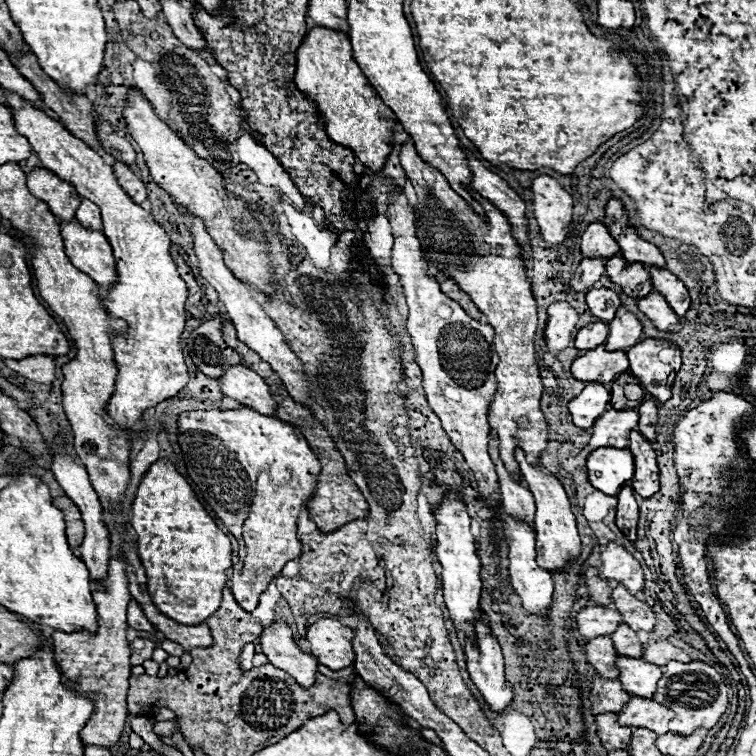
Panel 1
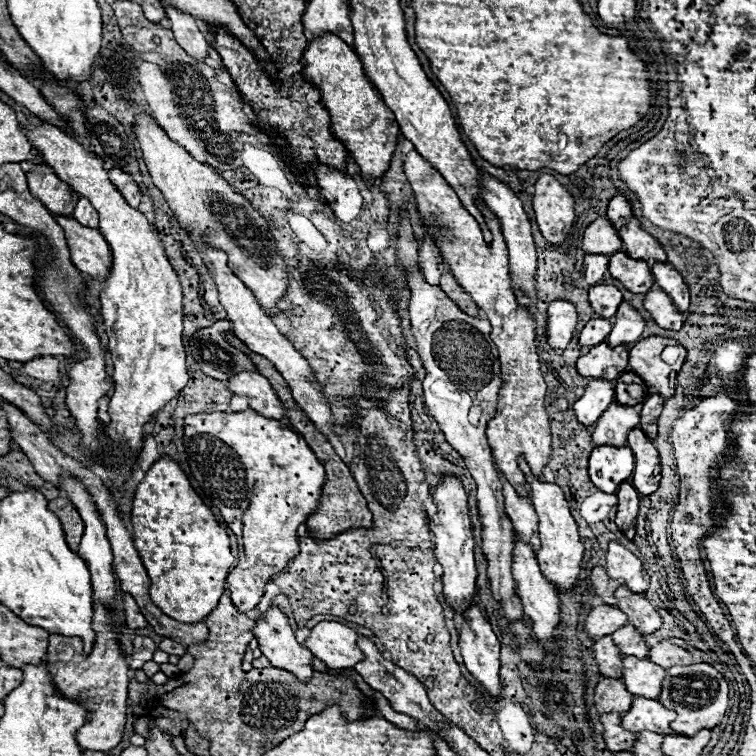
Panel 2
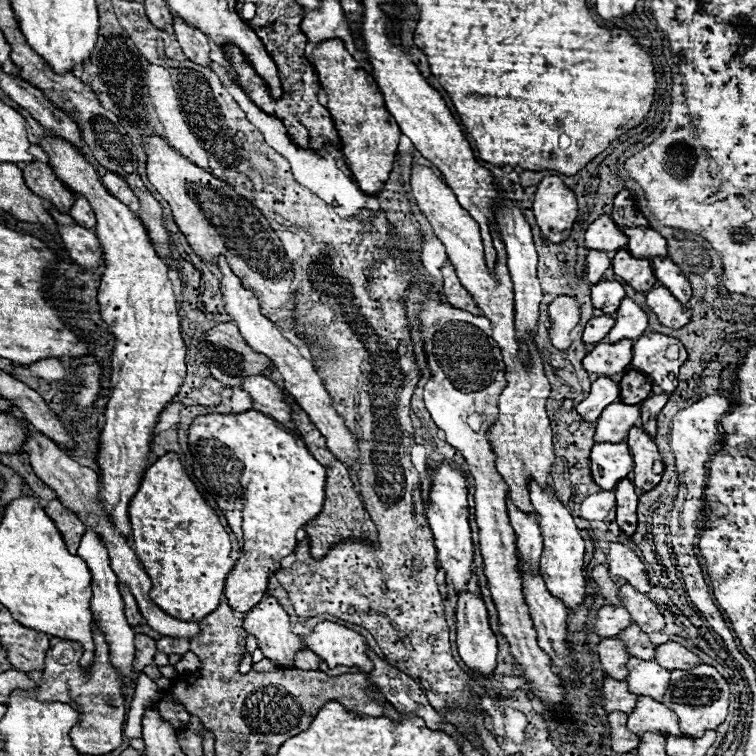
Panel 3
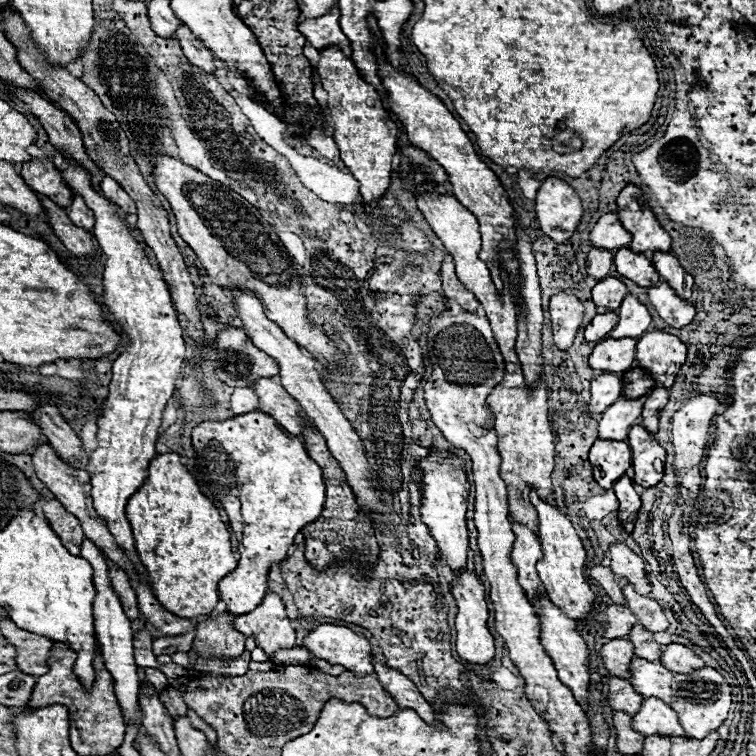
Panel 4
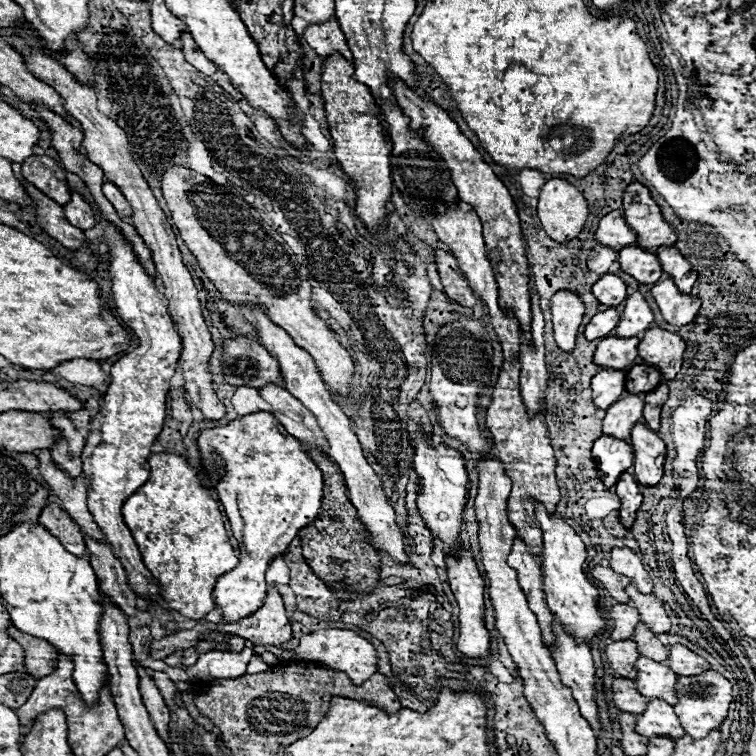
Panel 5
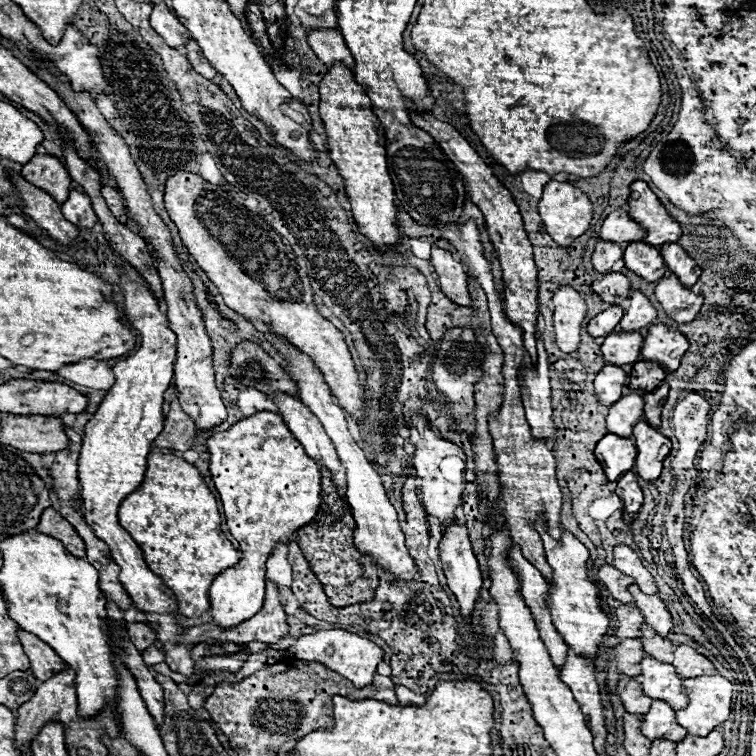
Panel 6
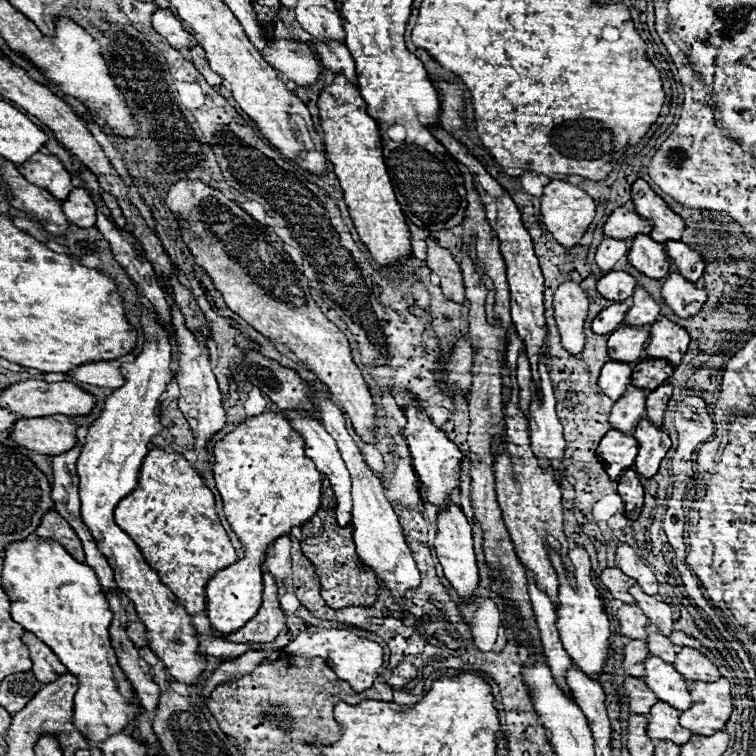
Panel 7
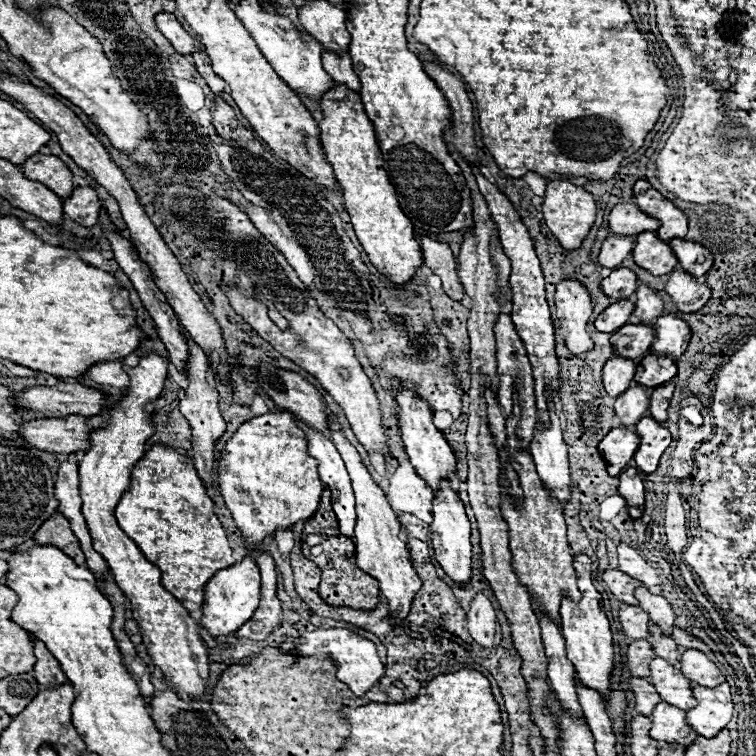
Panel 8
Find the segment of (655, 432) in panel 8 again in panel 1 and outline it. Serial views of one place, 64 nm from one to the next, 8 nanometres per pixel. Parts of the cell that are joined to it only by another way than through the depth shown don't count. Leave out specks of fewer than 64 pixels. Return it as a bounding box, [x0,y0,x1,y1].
[630,432,658,498]

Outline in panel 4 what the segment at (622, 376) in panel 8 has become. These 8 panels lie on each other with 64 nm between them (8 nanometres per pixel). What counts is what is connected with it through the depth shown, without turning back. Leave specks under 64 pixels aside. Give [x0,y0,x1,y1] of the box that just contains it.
[588,374,622,412]

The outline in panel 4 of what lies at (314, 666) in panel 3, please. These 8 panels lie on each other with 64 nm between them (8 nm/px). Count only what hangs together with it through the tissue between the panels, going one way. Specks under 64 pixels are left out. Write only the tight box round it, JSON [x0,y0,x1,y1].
[273,647,312,665]

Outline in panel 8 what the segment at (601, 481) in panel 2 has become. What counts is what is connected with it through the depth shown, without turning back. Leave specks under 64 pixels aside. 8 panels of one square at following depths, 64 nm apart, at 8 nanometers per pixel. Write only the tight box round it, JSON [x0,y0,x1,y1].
[598,426,640,476]

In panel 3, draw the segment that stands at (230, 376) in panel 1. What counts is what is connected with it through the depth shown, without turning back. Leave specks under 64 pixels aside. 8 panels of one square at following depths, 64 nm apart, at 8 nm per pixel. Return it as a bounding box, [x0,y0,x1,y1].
[240,376,296,430]

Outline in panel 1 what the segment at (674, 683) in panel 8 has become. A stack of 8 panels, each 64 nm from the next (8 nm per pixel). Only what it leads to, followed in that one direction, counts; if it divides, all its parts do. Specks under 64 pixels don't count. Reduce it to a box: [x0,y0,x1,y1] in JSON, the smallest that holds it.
[616,656,662,698]

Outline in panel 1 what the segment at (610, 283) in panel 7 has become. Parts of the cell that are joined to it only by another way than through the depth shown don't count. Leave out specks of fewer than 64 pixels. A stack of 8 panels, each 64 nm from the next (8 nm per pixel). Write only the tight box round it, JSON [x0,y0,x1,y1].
[586,288,620,322]

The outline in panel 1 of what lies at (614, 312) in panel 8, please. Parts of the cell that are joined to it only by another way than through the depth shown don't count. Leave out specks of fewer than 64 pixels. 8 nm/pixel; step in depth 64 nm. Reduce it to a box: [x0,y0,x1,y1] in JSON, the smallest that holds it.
[576,322,608,350]

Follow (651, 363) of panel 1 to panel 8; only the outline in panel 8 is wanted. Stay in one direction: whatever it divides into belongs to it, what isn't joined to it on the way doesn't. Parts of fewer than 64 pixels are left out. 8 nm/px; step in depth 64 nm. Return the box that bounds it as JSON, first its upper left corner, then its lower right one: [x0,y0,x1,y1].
[652,314,690,358]

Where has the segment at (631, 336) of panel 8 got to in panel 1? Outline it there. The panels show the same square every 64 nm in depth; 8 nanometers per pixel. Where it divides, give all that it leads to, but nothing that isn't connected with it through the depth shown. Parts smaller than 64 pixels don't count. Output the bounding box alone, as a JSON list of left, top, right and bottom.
[570,344,630,384]

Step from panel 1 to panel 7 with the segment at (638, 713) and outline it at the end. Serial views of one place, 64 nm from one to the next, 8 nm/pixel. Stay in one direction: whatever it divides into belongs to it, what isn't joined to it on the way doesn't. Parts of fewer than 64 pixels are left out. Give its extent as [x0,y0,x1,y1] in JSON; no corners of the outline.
[646,702,692,744]

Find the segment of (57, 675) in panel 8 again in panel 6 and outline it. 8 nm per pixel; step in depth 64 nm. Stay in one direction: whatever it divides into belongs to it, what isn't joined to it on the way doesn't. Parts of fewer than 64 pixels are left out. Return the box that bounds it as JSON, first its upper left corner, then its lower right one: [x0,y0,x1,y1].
[18,630,66,680]

